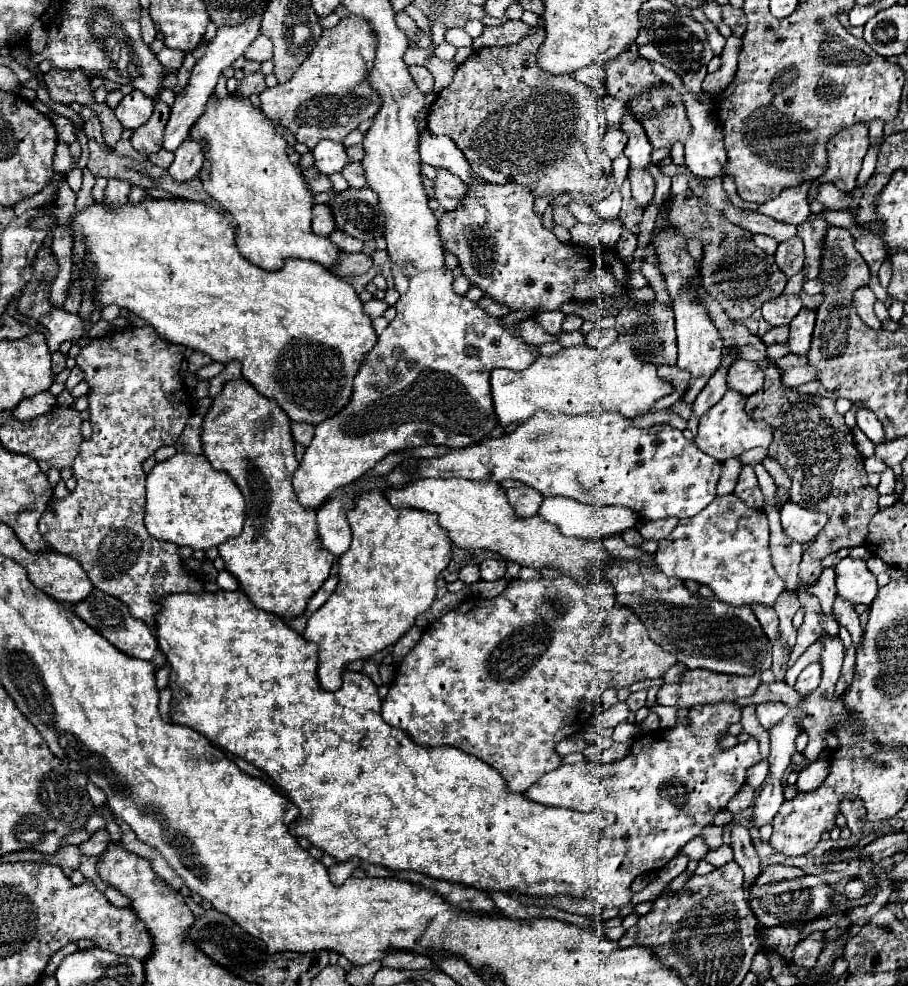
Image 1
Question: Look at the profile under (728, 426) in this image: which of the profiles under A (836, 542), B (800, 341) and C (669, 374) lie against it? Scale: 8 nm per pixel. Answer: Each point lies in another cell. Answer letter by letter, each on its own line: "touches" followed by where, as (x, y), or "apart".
A: touches (759, 421)
B: apart
C: apart

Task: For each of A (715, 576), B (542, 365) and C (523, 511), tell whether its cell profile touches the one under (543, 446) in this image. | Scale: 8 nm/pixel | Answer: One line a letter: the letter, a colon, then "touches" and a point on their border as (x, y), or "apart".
A: touches (700, 510)
B: touches (576, 415)
C: touches (535, 489)

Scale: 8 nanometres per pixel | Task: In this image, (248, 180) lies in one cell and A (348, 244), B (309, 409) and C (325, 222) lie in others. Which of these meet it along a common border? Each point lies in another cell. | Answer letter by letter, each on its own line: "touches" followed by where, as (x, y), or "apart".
A: touches (334, 243)
B: touches (258, 265)
C: touches (311, 225)

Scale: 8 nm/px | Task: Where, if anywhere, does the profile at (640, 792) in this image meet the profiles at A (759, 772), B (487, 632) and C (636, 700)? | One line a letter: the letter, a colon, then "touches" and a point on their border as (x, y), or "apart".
A: touches (748, 768)
B: touches (541, 777)
C: apart

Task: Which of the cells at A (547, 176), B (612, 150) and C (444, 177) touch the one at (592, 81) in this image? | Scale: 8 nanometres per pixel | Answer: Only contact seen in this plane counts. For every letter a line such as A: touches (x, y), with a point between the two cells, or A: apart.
A: touches (580, 82)
B: apart
C: apart

